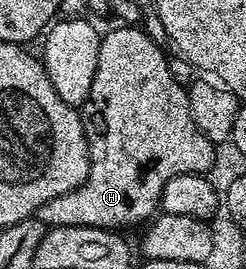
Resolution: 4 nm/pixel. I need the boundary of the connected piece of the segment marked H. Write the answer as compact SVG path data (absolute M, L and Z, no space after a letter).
M139 25L117 27L101 37L94 84L90 84L90 96L82 107L90 152L88 179L78 188L42 204L38 217L45 227L93 226L119 231L124 228L120 226L147 223L160 210L162 192L174 176L207 175L216 159L217 147L200 131L198 124L194 124L194 116L190 116L188 91L174 80L169 55L164 55L163 48L146 31L139 30Z

